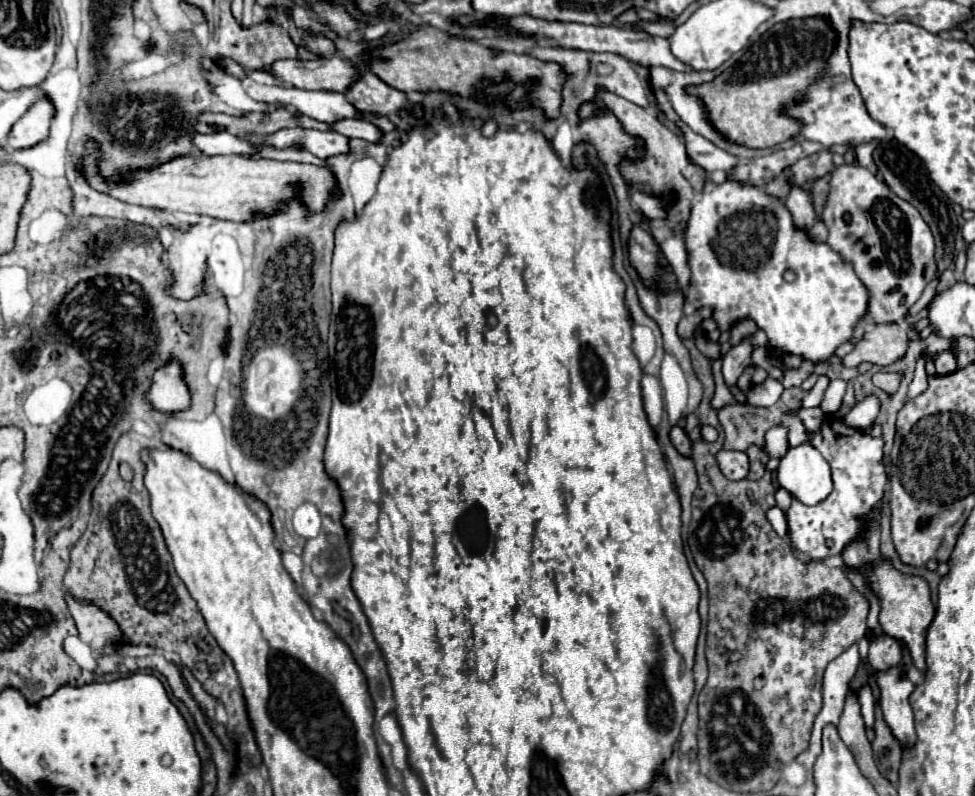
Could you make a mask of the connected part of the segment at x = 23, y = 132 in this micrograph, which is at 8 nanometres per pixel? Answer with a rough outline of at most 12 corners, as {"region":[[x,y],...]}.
{"region":[[38,100],[12,126],[12,148],[28,148],[48,136],[54,104]]}

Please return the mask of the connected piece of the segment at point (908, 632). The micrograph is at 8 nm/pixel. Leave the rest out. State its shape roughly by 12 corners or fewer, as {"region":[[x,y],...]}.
{"region":[[890,560],[864,568],[880,628],[926,670],[934,618],[928,582]]}

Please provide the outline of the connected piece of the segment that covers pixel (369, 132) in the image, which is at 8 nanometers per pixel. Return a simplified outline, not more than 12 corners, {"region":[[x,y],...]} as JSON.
{"region":[[340,120],[332,128],[348,138],[380,144],[384,132],[368,120]]}

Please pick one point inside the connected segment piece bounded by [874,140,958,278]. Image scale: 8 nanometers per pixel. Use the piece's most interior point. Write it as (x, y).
(902, 170)

